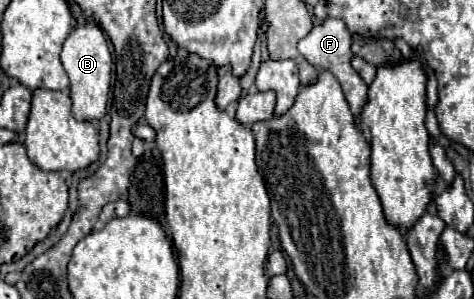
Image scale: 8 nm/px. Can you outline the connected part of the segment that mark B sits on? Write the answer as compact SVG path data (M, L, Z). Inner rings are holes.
M85 22L75 26L71 34L65 38L61 50L63 68L71 80L71 100L73 100L73 114L77 120L99 120L107 112L107 98L111 86L111 66L113 58L101 28L93 22Z

